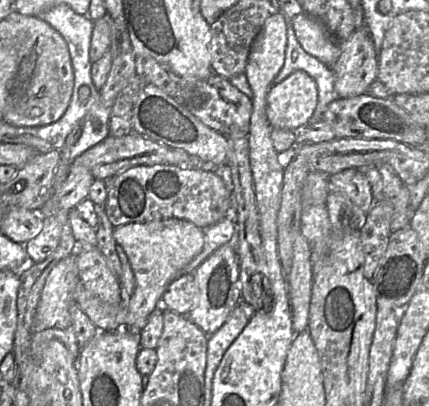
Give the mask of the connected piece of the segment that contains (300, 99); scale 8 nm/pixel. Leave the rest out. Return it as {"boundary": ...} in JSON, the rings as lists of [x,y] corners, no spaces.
{"boundary":[[[298,70],[270,89],[267,118],[271,127],[294,131],[311,122],[317,103],[316,81],[306,72]]]}

